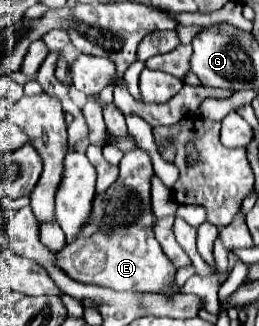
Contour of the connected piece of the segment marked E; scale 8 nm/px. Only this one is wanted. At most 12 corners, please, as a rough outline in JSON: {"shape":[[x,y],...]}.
{"shape":[[134,149],[56,257],[76,281],[180,293],[152,233],[152,159]]}

